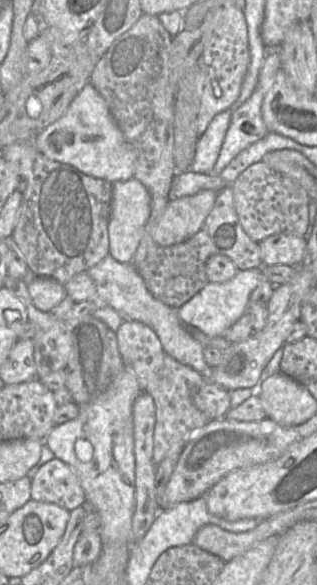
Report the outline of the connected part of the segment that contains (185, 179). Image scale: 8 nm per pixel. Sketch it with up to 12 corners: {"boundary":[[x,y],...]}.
{"boundary":[[178,172],[169,201],[203,190],[218,193],[227,186],[219,175]]}

